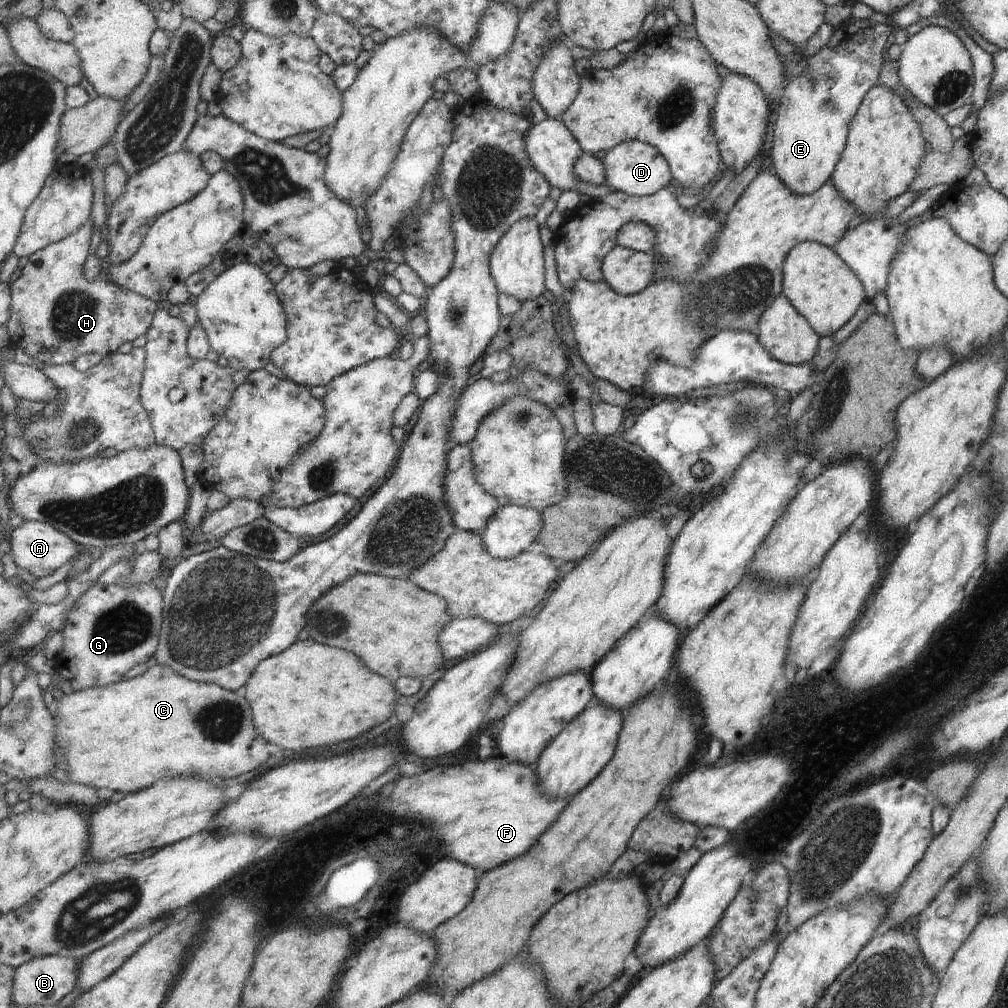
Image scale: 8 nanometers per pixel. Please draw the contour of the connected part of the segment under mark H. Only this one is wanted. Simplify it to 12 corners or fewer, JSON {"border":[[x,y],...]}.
{"border":[[94,221],[10,285],[11,346],[47,366],[149,332],[157,301],[85,278]]}

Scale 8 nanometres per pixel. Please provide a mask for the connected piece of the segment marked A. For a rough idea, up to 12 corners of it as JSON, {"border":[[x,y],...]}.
{"border":[[24,521],[9,540],[29,578],[78,558],[76,542],[52,524]]}

